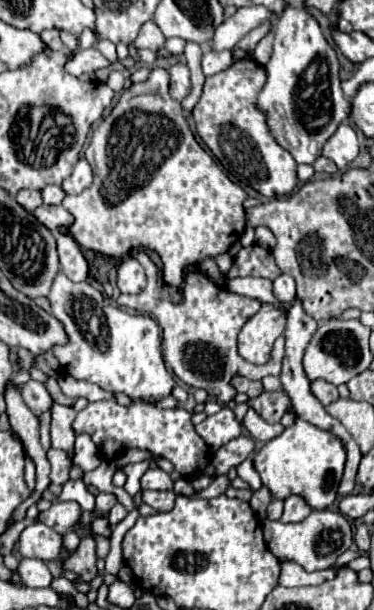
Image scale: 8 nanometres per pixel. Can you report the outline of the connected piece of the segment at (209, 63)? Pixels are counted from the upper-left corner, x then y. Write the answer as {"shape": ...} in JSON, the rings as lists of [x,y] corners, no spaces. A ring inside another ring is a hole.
{"shape":[[[208,51],[202,57],[202,71],[206,75],[214,75],[214,73],[228,69],[232,63],[234,63],[234,59],[232,59],[230,51]]]}

